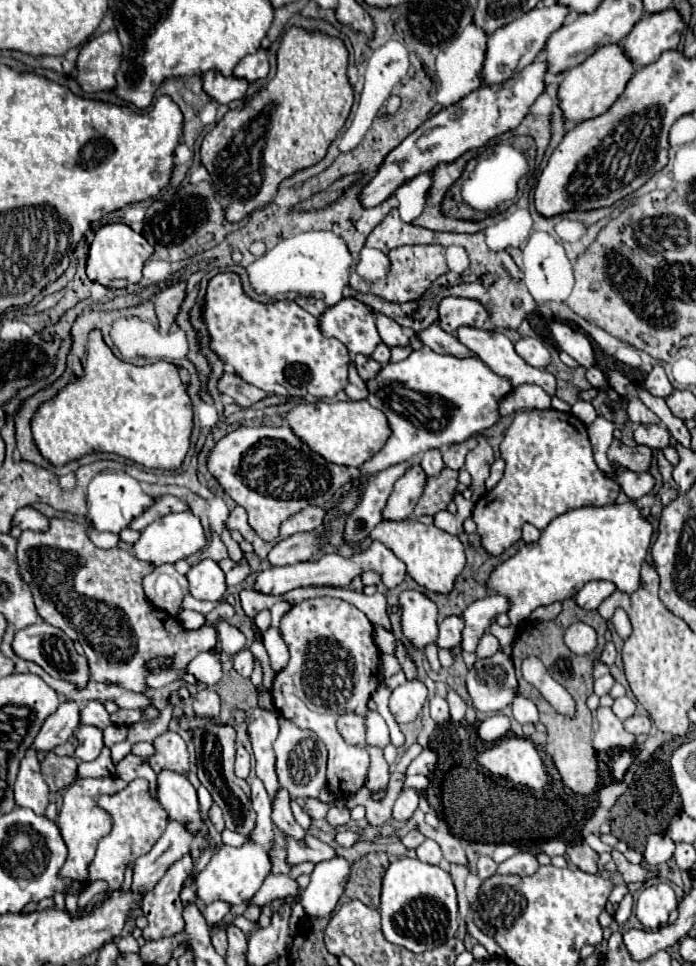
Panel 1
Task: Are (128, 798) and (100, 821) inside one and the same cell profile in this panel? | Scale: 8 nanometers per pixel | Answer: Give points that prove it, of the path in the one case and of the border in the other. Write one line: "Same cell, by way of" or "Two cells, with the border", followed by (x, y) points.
Two cells, with the border (93, 860), (99, 841), (109, 834), (112, 825), (111, 816), (98, 806), (98, 800), (103, 795), (122, 791), (128, 785), (128, 782)

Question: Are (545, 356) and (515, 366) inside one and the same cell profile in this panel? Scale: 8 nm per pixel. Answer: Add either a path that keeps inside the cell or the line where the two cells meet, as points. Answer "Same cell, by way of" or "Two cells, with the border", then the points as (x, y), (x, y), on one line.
Two cells, with the border (514, 344), (515, 351), (529, 365), (532, 365), (537, 369), (546, 369)

